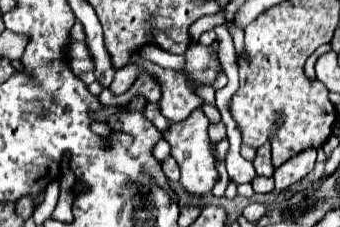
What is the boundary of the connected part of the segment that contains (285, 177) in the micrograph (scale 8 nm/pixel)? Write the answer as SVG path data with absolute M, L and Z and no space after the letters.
M309 149L309 153L299 153L297 157L291 157L289 161L285 161L285 165L275 169L275 185L283 191L289 189L293 183L299 183L315 165L315 149Z

